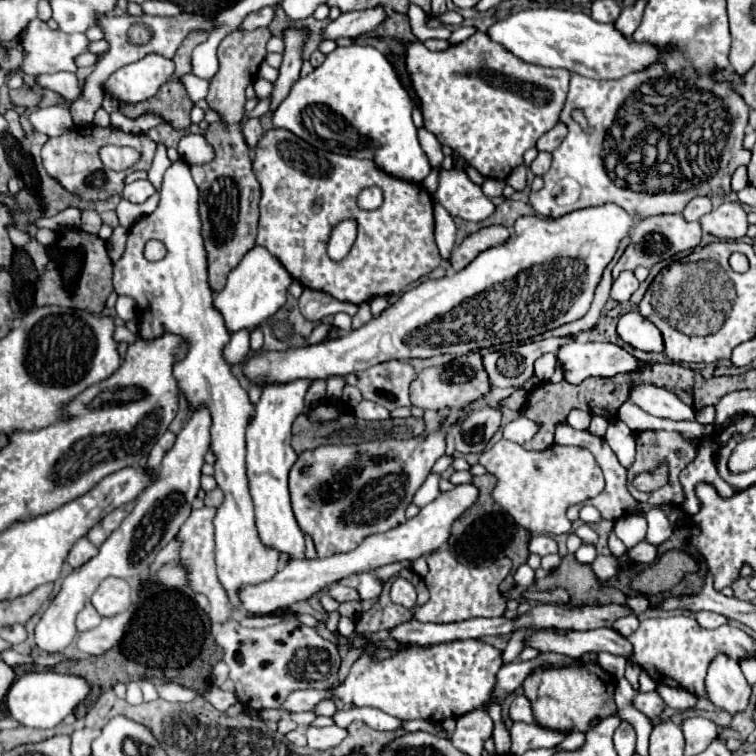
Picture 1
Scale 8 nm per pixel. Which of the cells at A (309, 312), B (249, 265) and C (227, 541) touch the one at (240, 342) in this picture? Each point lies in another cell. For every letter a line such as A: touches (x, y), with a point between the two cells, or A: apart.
A: apart
B: touches (240, 330)
C: touches (224, 354)

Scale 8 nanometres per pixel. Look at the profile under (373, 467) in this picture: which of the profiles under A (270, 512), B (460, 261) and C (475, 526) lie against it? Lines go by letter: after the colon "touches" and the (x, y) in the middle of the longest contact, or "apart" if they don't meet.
A: touches (289, 497)
B: apart
C: apart

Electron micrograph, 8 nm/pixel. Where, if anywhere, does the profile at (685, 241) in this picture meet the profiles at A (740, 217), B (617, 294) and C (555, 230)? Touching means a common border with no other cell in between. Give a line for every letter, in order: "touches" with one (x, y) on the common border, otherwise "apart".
A: touches (701, 227)
B: touches (623, 271)
C: touches (633, 226)

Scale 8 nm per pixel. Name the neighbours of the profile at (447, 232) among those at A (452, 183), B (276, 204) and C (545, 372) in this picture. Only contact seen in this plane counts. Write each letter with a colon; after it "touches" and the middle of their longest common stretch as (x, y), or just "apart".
A: touches (445, 209)
B: touches (433, 233)
C: apart

